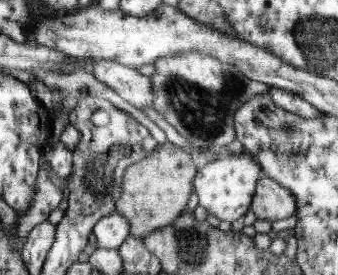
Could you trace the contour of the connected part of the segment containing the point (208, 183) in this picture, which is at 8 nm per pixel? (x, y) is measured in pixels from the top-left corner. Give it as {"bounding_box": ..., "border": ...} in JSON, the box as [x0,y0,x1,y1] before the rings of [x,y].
{"bounding_box":[193,154,262,223],"border":[[[232,154],[227,159],[207,163],[196,177],[193,192],[198,196],[199,205],[206,209],[209,215],[232,223],[250,211],[260,170],[262,167],[254,162],[254,157],[250,154]]]}

